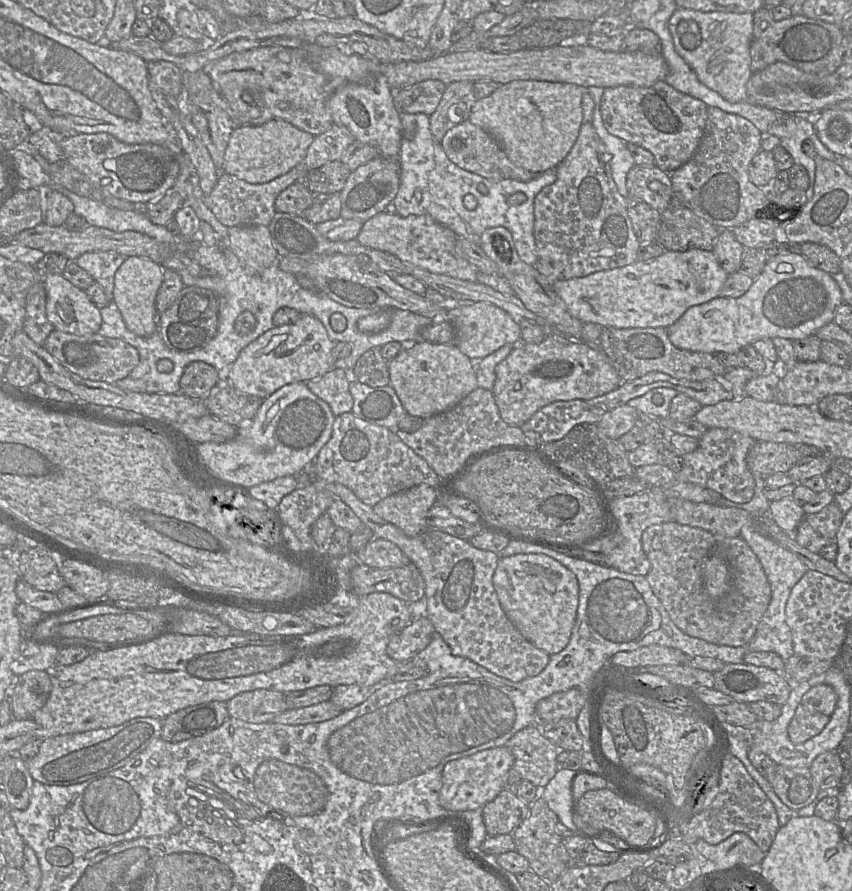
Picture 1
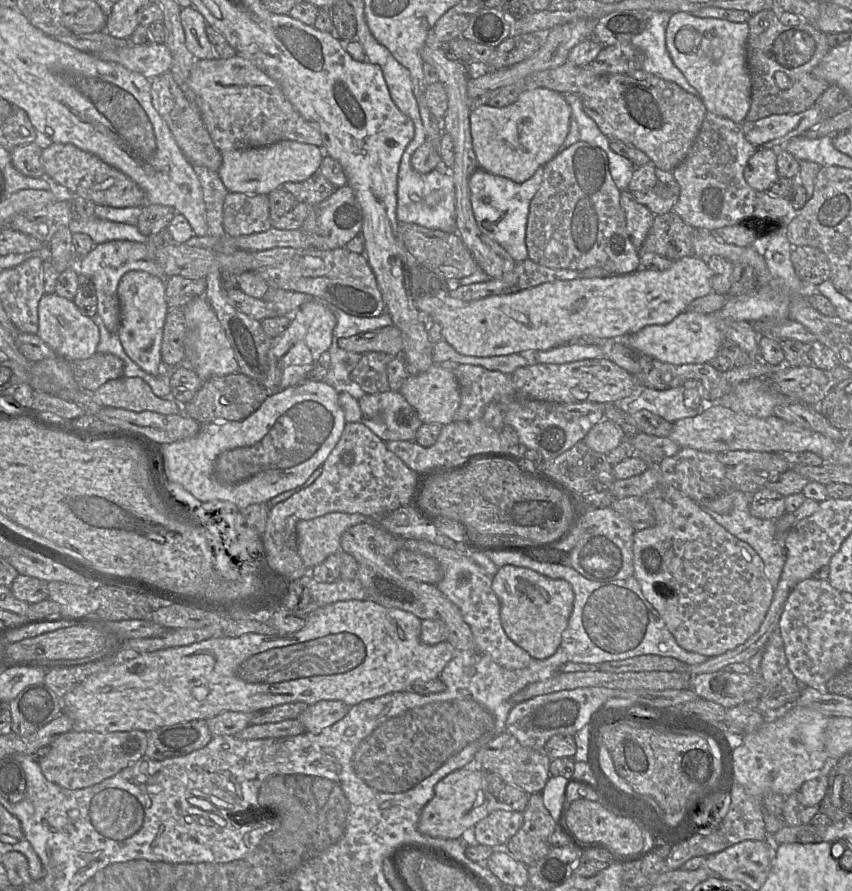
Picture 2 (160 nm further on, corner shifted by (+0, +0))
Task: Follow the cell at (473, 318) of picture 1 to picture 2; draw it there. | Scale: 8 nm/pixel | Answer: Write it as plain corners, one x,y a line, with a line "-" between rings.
694,256
672,261
669,269
651,271
639,268
626,275
606,278
558,280
542,283
516,293
490,296
469,303
451,298
447,292
414,298
421,314
428,314
442,326
442,336
458,353
474,357
491,357
527,350
546,351
569,344
583,335
614,338
632,335
649,325
667,324
685,311
697,298
712,291
712,273
707,262

